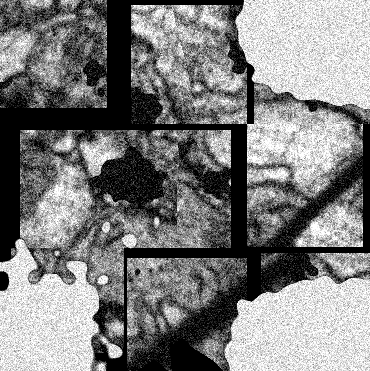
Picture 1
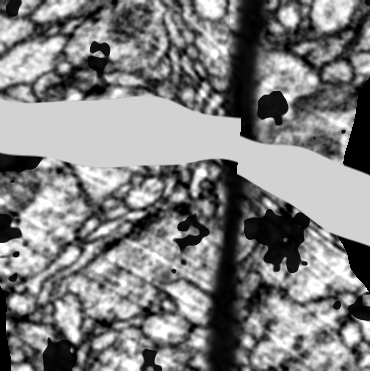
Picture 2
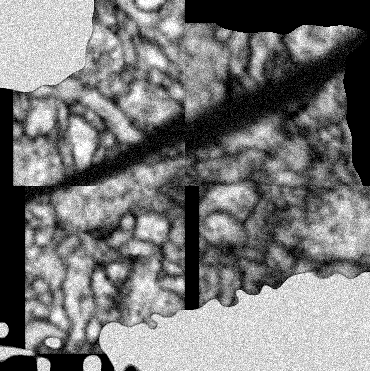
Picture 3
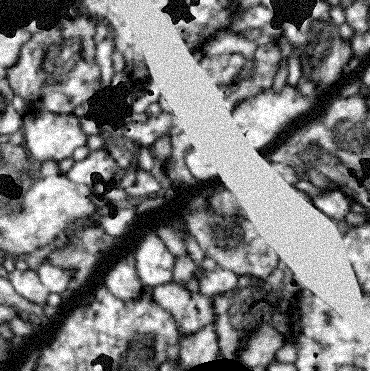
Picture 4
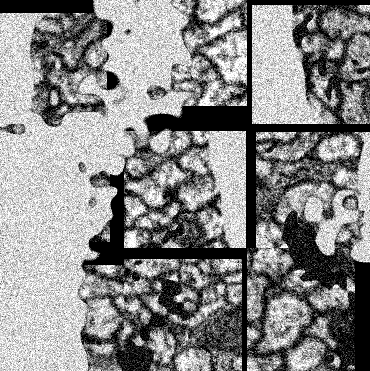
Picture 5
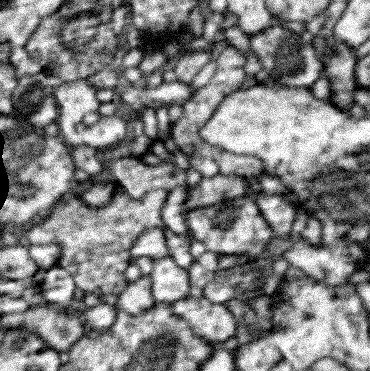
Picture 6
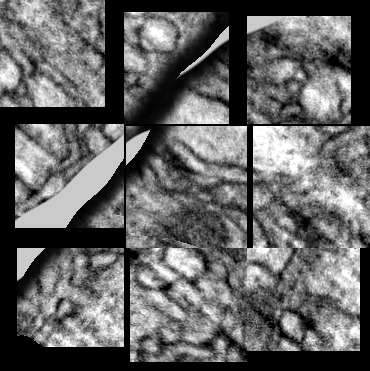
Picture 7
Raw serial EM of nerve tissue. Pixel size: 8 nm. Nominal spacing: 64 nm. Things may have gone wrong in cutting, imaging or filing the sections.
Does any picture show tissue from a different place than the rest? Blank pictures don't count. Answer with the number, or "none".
5

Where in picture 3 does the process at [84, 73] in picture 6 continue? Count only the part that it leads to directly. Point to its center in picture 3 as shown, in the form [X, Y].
[90, 52]

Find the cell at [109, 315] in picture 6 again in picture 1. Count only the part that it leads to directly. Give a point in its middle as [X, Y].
[118, 329]

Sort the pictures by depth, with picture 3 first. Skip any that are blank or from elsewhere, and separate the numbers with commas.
3, 7, 2, 1, 4, 6

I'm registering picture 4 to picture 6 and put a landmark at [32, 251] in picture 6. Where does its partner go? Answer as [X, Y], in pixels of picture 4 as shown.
[43, 274]

